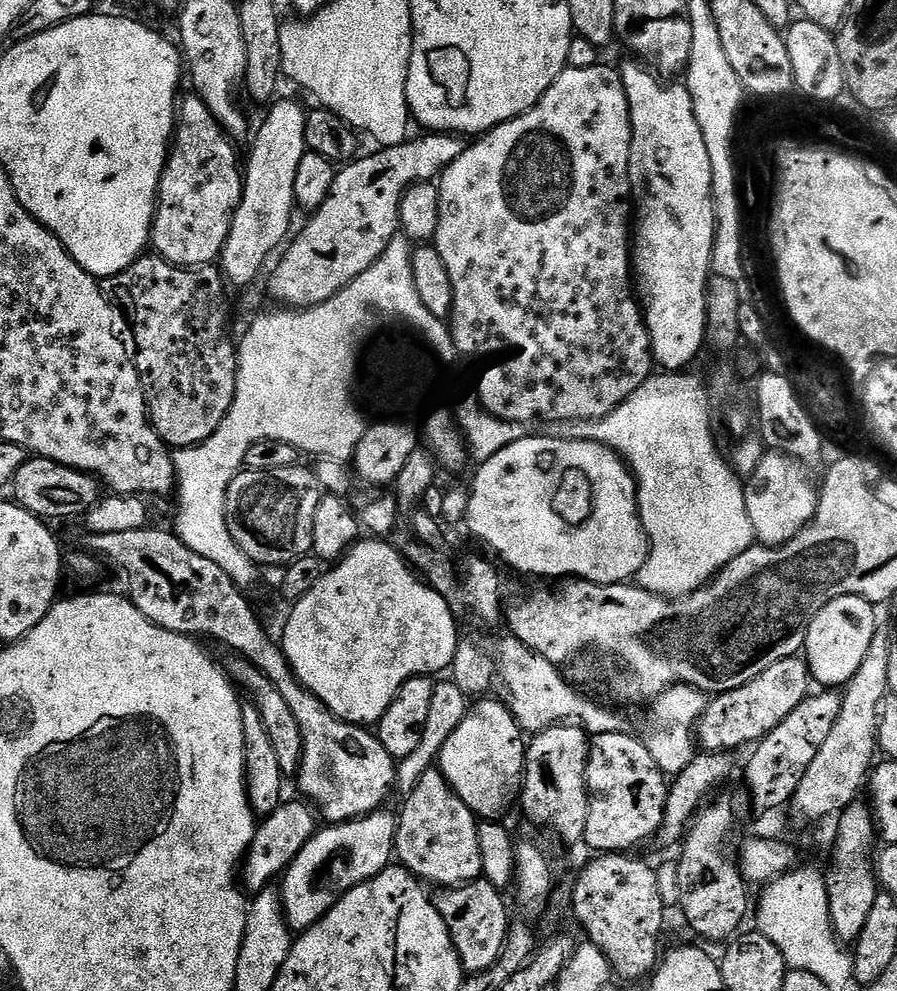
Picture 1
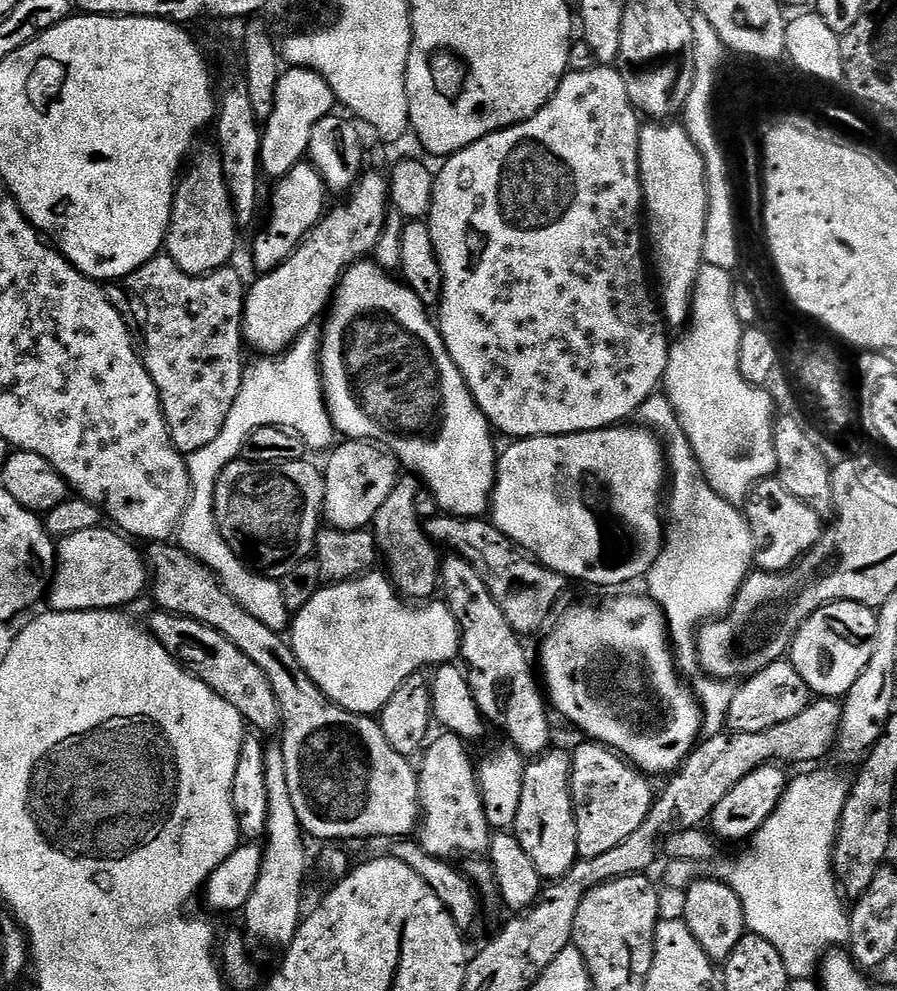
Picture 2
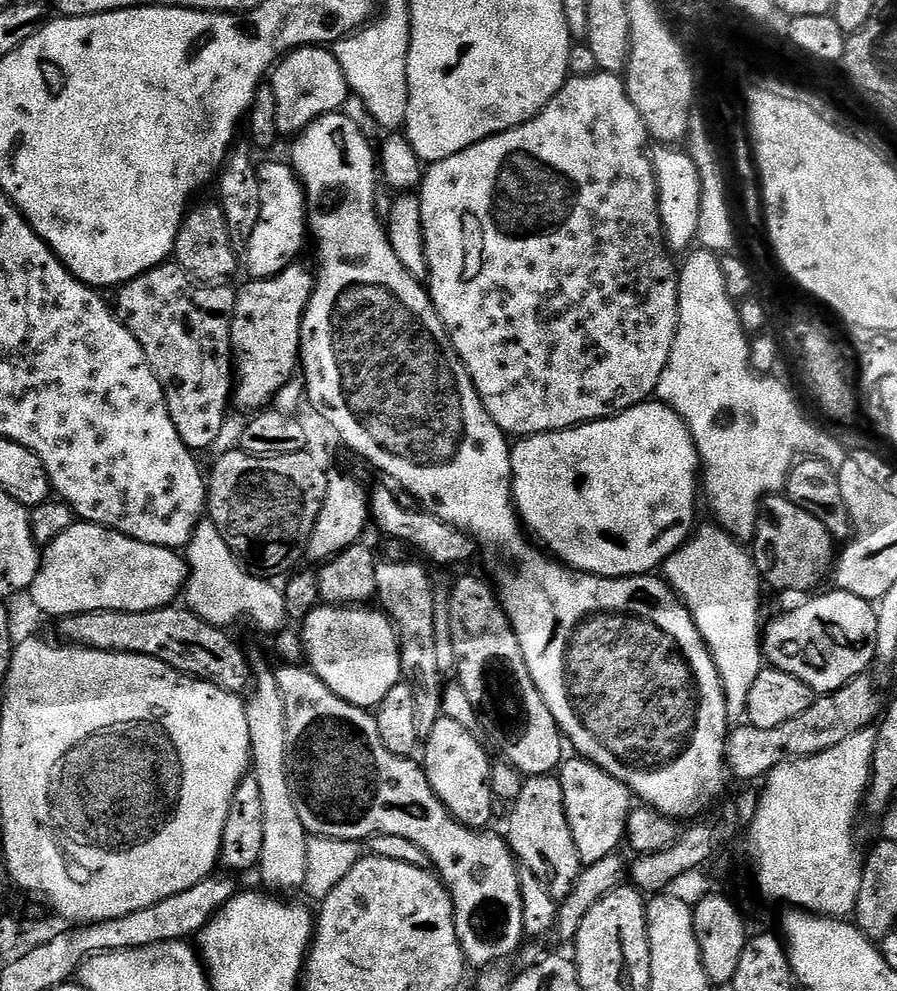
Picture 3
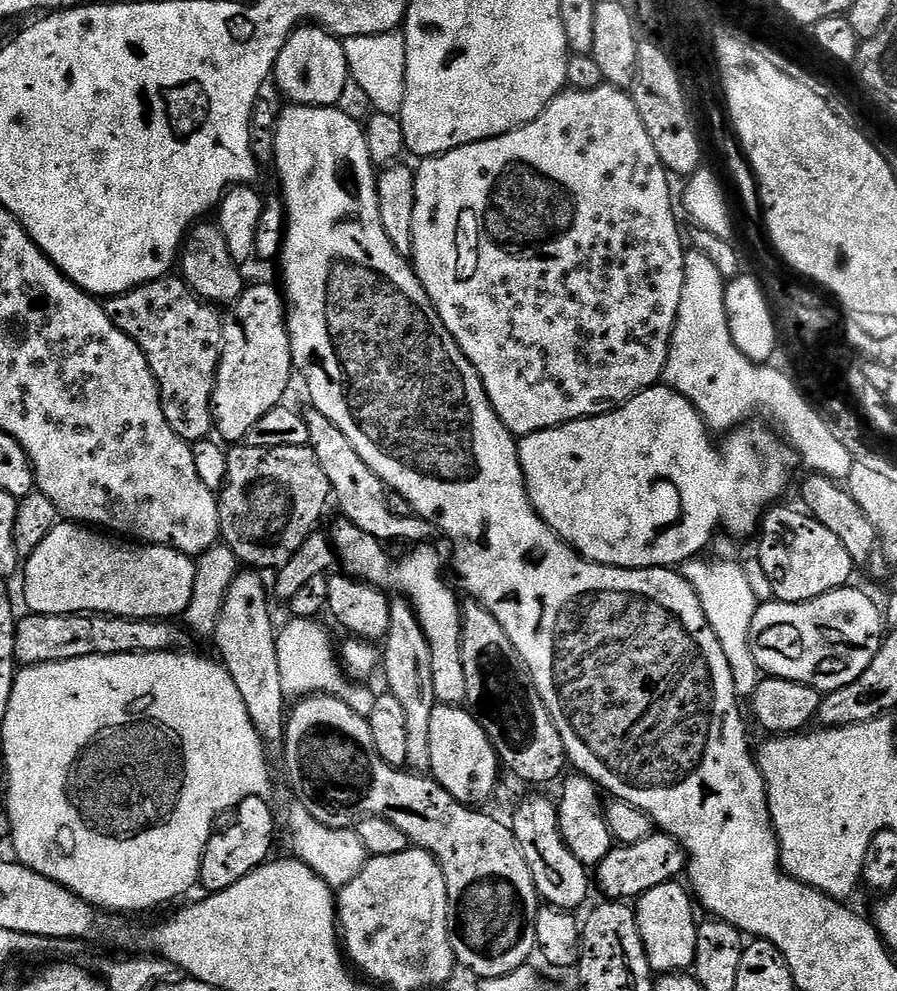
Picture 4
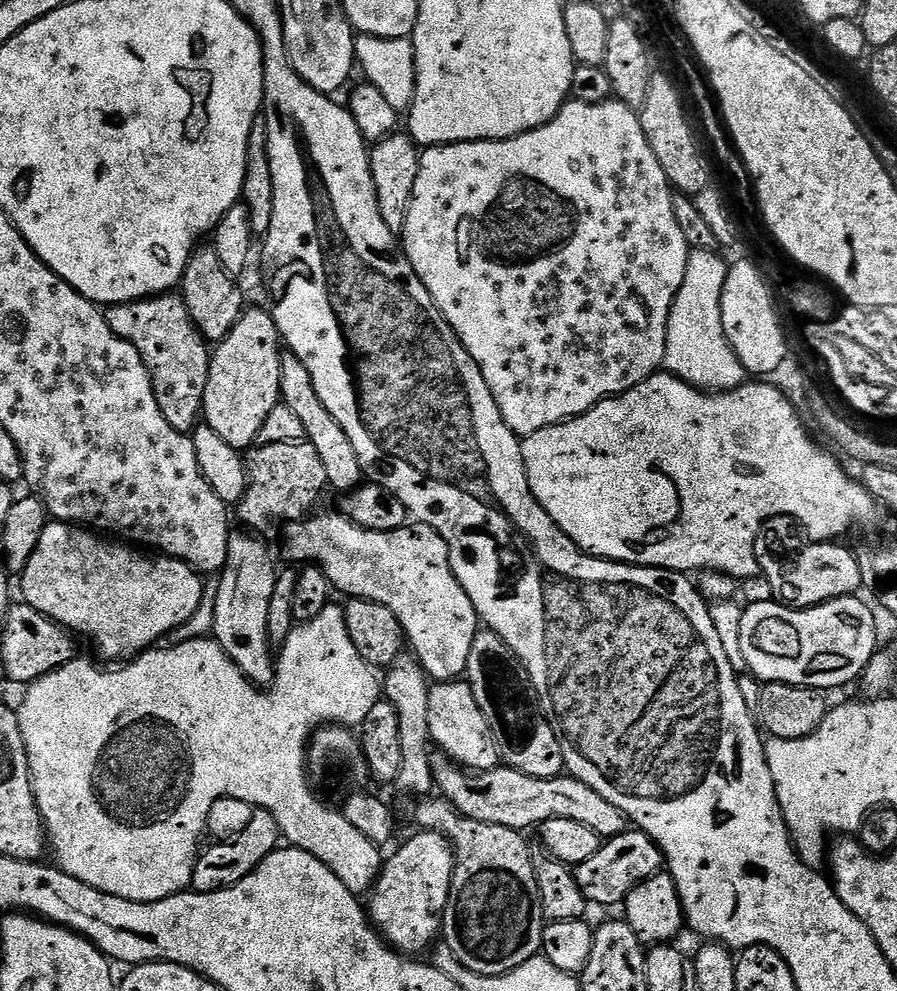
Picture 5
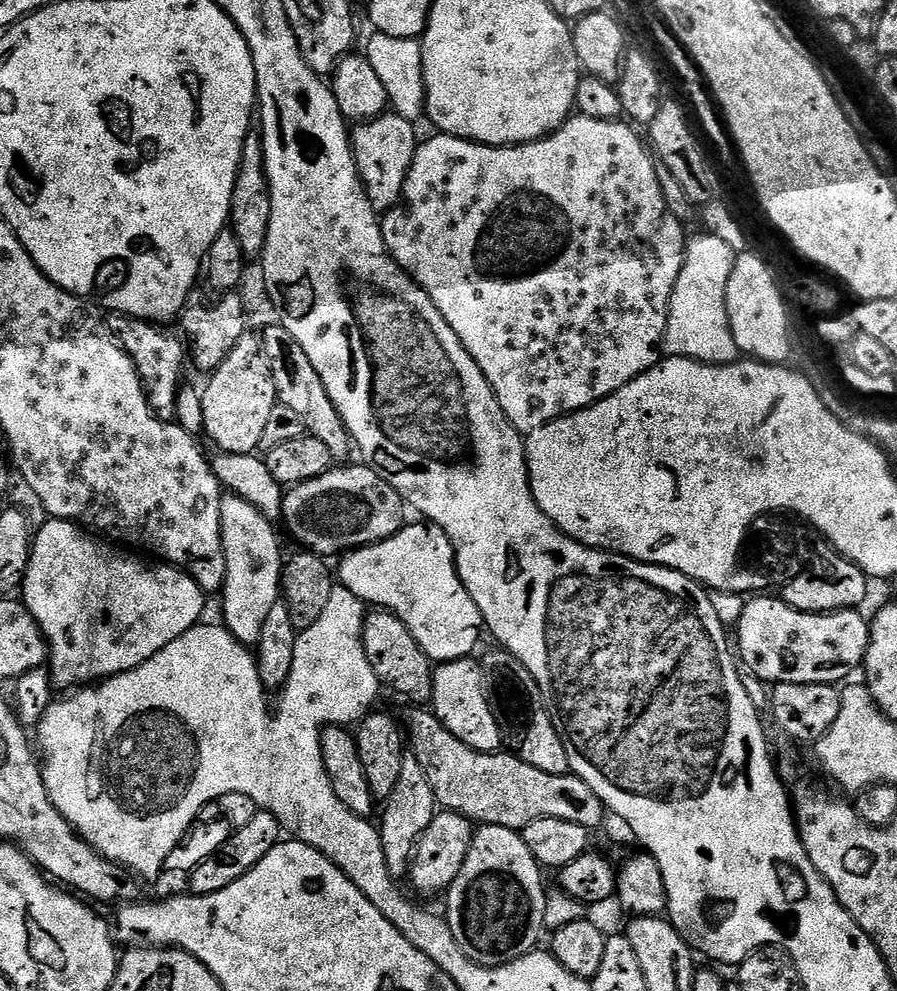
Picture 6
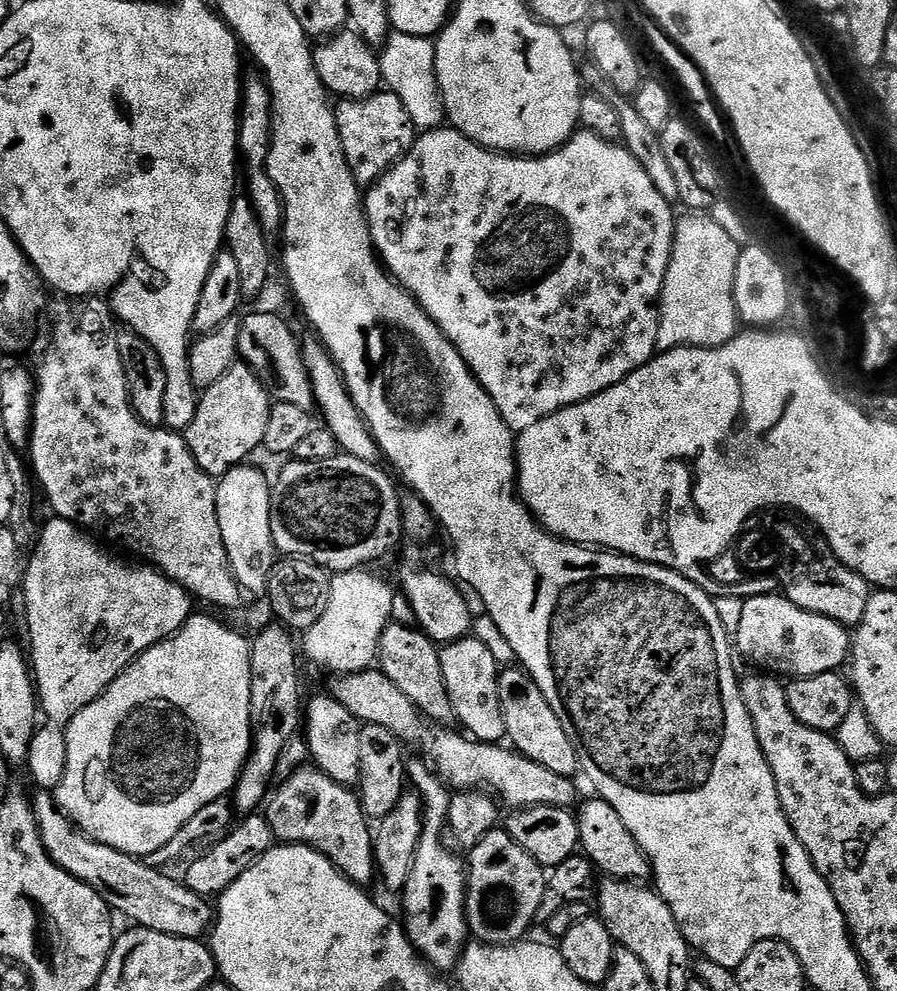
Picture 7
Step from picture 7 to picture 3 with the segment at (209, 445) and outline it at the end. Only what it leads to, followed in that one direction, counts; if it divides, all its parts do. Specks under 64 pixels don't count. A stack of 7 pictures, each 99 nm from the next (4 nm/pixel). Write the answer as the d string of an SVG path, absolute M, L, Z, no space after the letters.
M300 262L289 265L277 276L264 280L249 279L248 285L239 289L236 309L232 319L232 355L234 357L234 404L240 408L264 410L271 400L279 397L280 391L289 387L292 375L297 375L300 364L300 331L304 321L304 311L312 297L314 272L311 267L303 268Z

